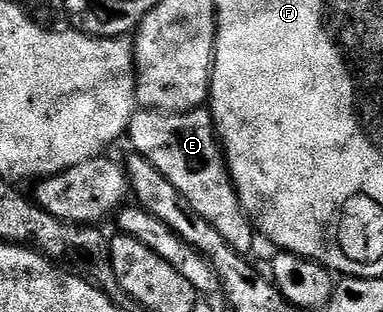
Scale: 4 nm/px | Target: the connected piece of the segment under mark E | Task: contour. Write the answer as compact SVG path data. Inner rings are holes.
M138 109L129 125L128 138L133 145L130 147L147 160L151 160L151 164L155 164L155 168L159 168L159 172L163 172L167 180L171 180L171 184L175 184L175 188L179 188L179 192L187 196L191 208L195 208L199 216L211 220L211 225L219 231L219 236L223 236L223 240L227 240L227 244L231 244L235 252L246 256L252 255L253 245L259 242L259 238L255 233L253 221L247 216L239 200L237 189L233 187L233 177L229 175L229 164L225 161L225 152L217 137L217 126L208 109L182 110L180 114L171 114L167 110Z

